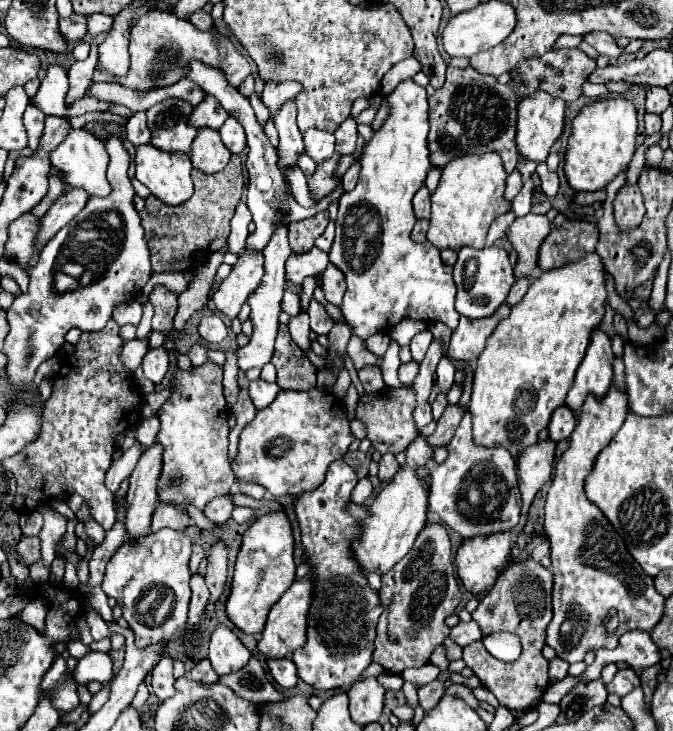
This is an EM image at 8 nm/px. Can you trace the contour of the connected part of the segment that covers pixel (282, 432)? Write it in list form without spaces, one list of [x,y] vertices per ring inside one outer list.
[[[281,390],[279,396],[267,408],[259,410],[257,416],[243,428],[239,438],[239,452],[235,460],[231,460],[231,468],[235,472],[237,482],[255,482],[263,486],[271,496],[301,496],[305,492],[313,492],[325,480],[327,468],[331,462],[341,458],[349,444],[355,440],[349,428],[345,414],[341,412],[341,400],[325,390]]]

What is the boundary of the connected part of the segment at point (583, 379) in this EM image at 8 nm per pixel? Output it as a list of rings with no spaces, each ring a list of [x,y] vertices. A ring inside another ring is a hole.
[[[595,328],[591,332],[591,342],[587,348],[587,354],[577,370],[575,382],[567,394],[565,404],[577,412],[587,394],[595,394],[597,398],[601,398],[609,386],[611,386],[611,378],[613,378],[613,350],[611,350],[611,338],[601,332],[599,328]]]

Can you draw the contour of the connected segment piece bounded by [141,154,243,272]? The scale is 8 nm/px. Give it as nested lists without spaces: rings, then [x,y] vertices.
[[[231,156],[225,170],[217,174],[205,174],[201,170],[193,170],[195,192],[181,206],[167,206],[155,196],[145,200],[145,210],[141,212],[145,242],[151,250],[151,266],[153,272],[183,272],[195,268],[203,258],[215,250],[221,250],[231,232],[231,218],[235,214],[235,206],[243,194],[243,174],[241,174],[241,156]]]

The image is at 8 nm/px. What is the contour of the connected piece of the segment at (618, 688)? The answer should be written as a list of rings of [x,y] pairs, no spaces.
[[[621,668],[621,670],[617,670],[615,678],[609,684],[605,684],[605,686],[607,686],[609,694],[615,692],[617,696],[625,696],[633,688],[641,686],[641,680],[639,680],[639,676],[637,676],[637,672],[633,668]]]

